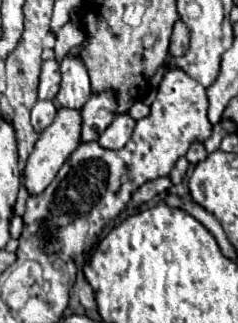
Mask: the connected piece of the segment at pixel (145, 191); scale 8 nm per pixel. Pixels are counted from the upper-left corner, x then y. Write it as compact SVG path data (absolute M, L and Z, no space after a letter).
M159 177L159 179L153 179L153 181L147 181L145 185L141 185L135 193L133 193L133 203L139 207L147 201L151 201L157 193L161 191L167 191L171 187L171 179L169 177Z

